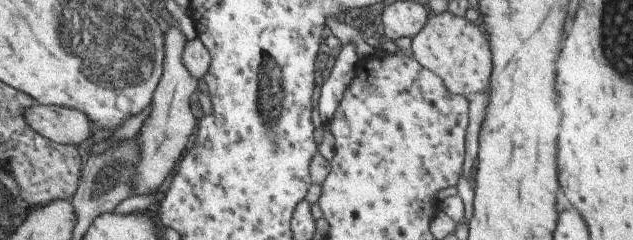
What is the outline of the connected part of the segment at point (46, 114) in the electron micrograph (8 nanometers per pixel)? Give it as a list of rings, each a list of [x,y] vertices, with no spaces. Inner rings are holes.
[[[33,104],[25,110],[25,122],[37,134],[60,144],[77,146],[93,133],[93,124],[85,112],[62,106]]]

